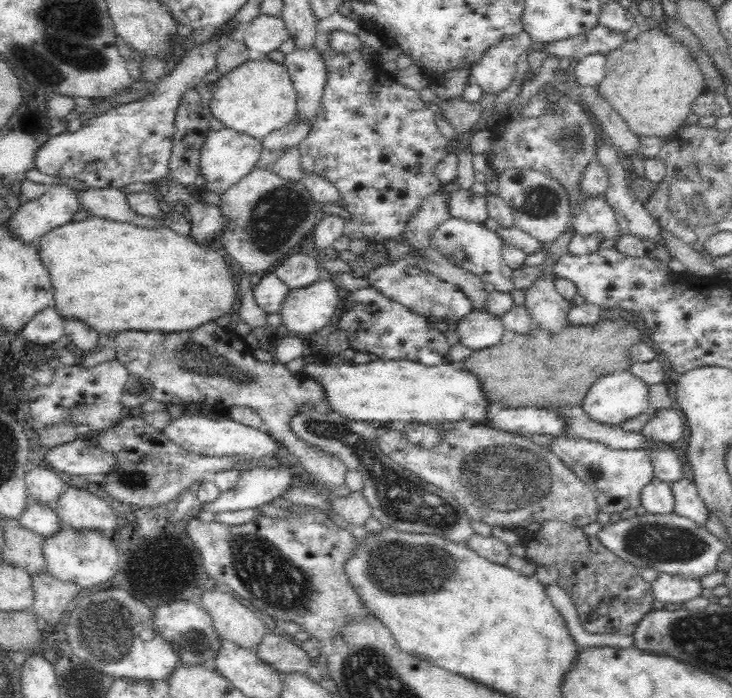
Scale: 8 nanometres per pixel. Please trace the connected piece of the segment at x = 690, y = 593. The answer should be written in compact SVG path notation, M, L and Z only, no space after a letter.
M665 573L660 574L650 583L650 590L654 598L663 603L684 603L700 596L702 589L699 579Z

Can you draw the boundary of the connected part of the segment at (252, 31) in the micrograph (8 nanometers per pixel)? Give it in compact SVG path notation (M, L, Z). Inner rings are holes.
M260 14L241 30L237 38L246 45L250 60L268 60L264 56L278 51L289 36L281 17Z

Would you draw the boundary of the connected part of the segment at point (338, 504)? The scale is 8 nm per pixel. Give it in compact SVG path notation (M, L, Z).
M352 491L349 496L330 496L329 501L333 512L353 526L362 526L371 517L370 505L360 491Z

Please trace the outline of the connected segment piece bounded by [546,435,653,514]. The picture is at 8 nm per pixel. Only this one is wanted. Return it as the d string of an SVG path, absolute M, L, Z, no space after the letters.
M566 435L554 437L546 447L590 487L598 510L608 514L640 506L642 486L653 478L650 453L642 449L618 450L595 440Z

